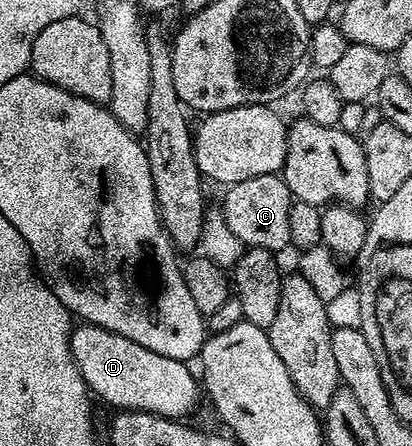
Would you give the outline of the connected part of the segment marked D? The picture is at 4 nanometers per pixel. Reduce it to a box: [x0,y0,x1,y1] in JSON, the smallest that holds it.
[71,323,201,420]

